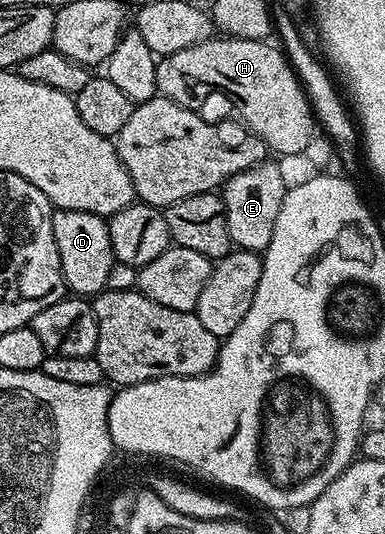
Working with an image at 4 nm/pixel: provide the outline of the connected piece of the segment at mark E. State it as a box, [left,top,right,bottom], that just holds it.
[220,161,288,253]

